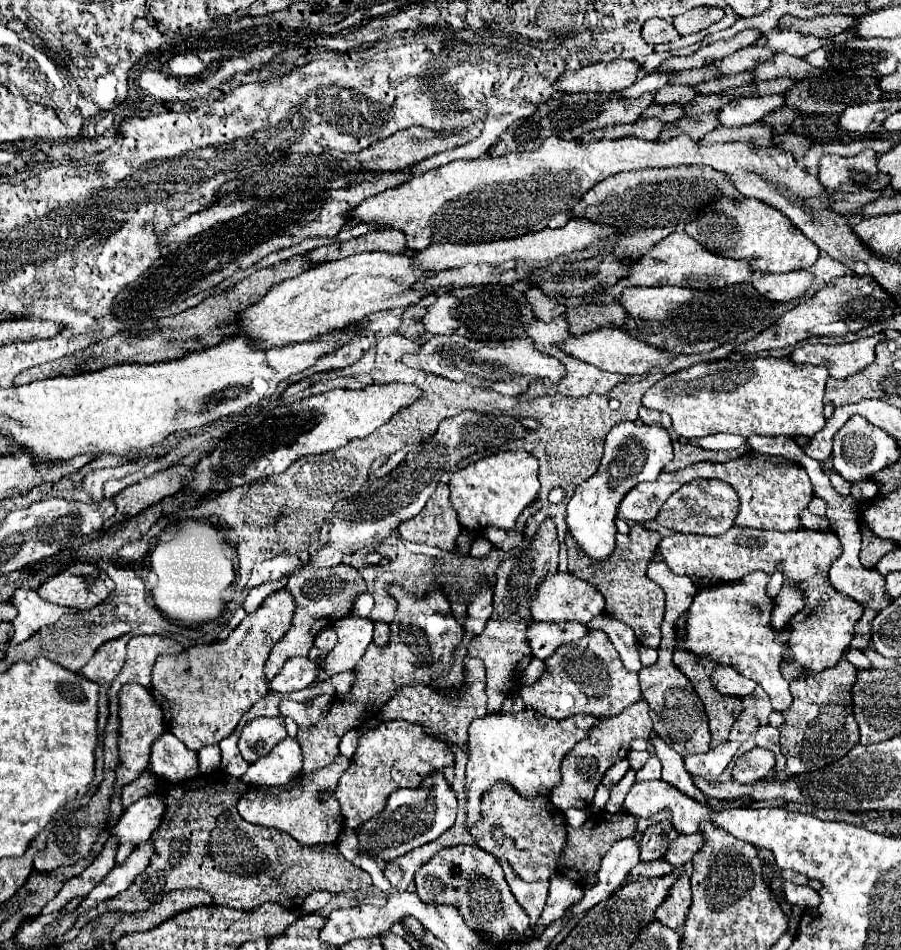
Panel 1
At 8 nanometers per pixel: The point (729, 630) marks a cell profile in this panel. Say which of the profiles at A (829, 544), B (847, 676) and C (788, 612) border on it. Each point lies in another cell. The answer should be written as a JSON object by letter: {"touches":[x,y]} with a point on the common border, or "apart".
{"A":{"touches":[738,580]},"B":{"touches":[792,699]},"C":{"touches":[772,614]}}

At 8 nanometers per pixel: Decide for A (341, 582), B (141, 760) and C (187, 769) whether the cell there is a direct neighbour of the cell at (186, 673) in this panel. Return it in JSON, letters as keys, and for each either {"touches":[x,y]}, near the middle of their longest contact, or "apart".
{"A":{"touches":[283,635]},"B":{"touches":[160,707]},"C":{"touches":[181,741]}}

